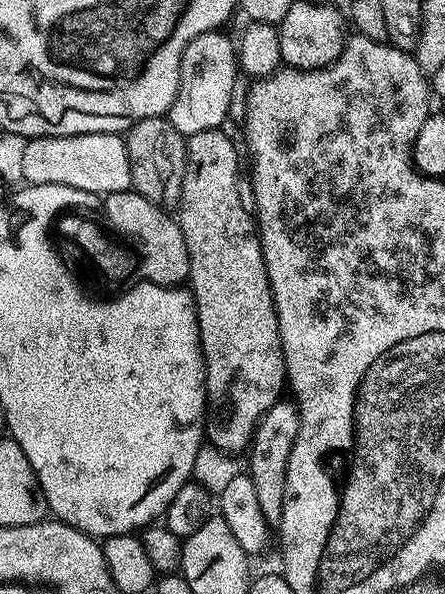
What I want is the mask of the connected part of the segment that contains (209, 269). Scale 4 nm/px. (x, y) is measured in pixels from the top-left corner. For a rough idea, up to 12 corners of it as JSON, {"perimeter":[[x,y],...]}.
{"perimeter":[[188,137],[179,220],[205,437],[248,450],[287,378],[234,138]]}

